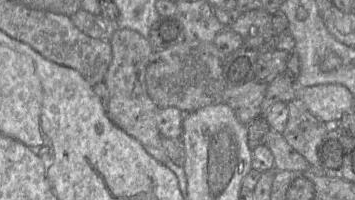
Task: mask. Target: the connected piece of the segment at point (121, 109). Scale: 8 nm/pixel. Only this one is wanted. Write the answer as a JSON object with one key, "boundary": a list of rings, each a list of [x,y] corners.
{"boundary":[[[126,28],[116,29],[110,45],[112,60],[103,80],[109,90],[107,115],[118,128],[139,141],[151,157],[164,164],[169,158],[162,146],[162,136],[156,123],[160,109],[148,96],[145,83],[146,68],[154,49],[148,38]]]}

